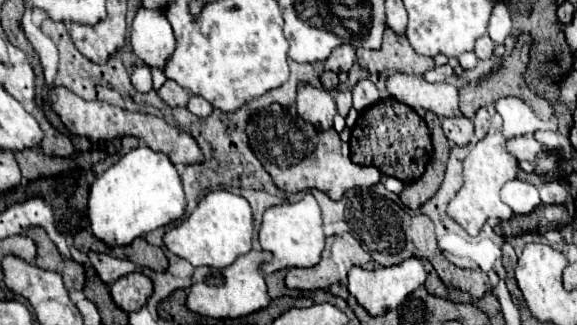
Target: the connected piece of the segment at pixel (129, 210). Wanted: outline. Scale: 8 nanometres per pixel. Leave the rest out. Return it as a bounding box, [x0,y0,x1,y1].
[87,146,185,246]

